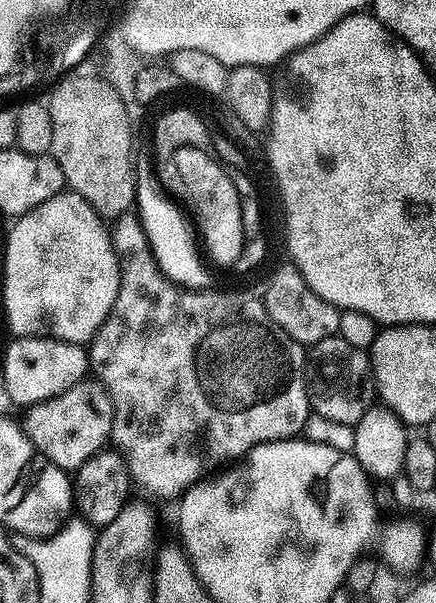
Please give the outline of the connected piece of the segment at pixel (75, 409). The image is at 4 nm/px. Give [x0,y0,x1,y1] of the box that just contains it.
[20,381,114,473]

